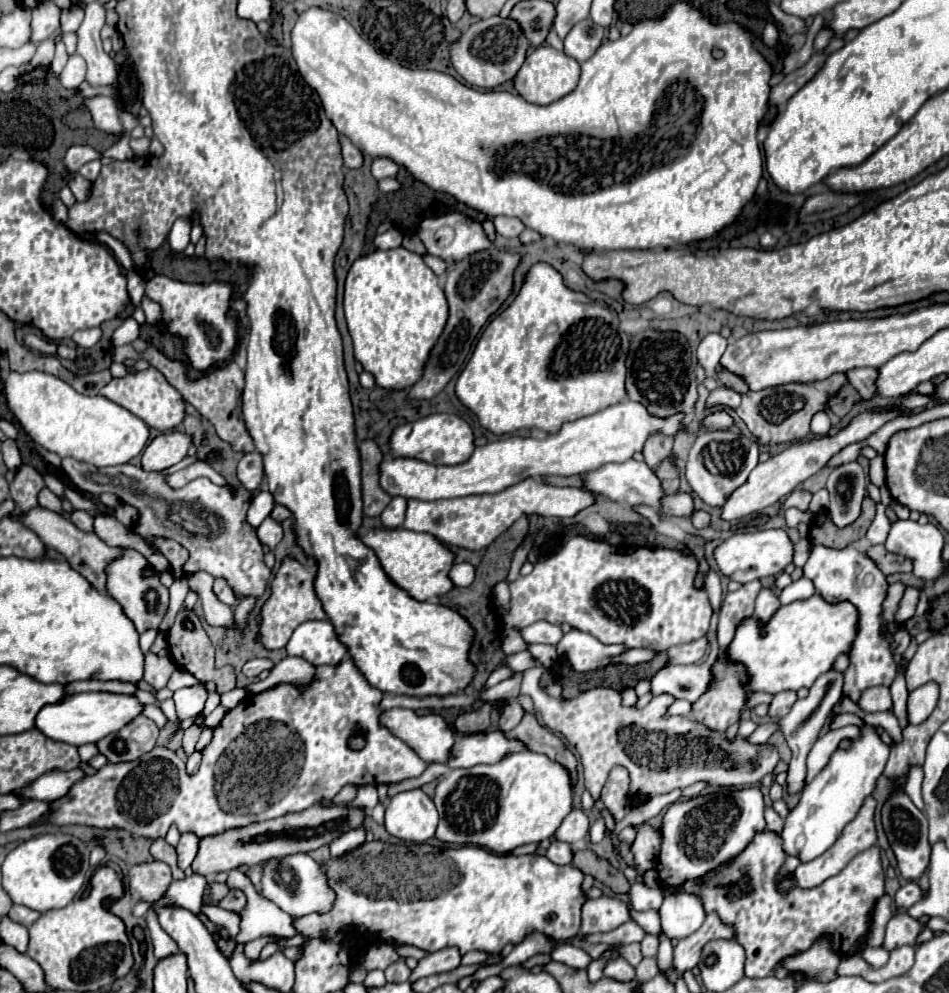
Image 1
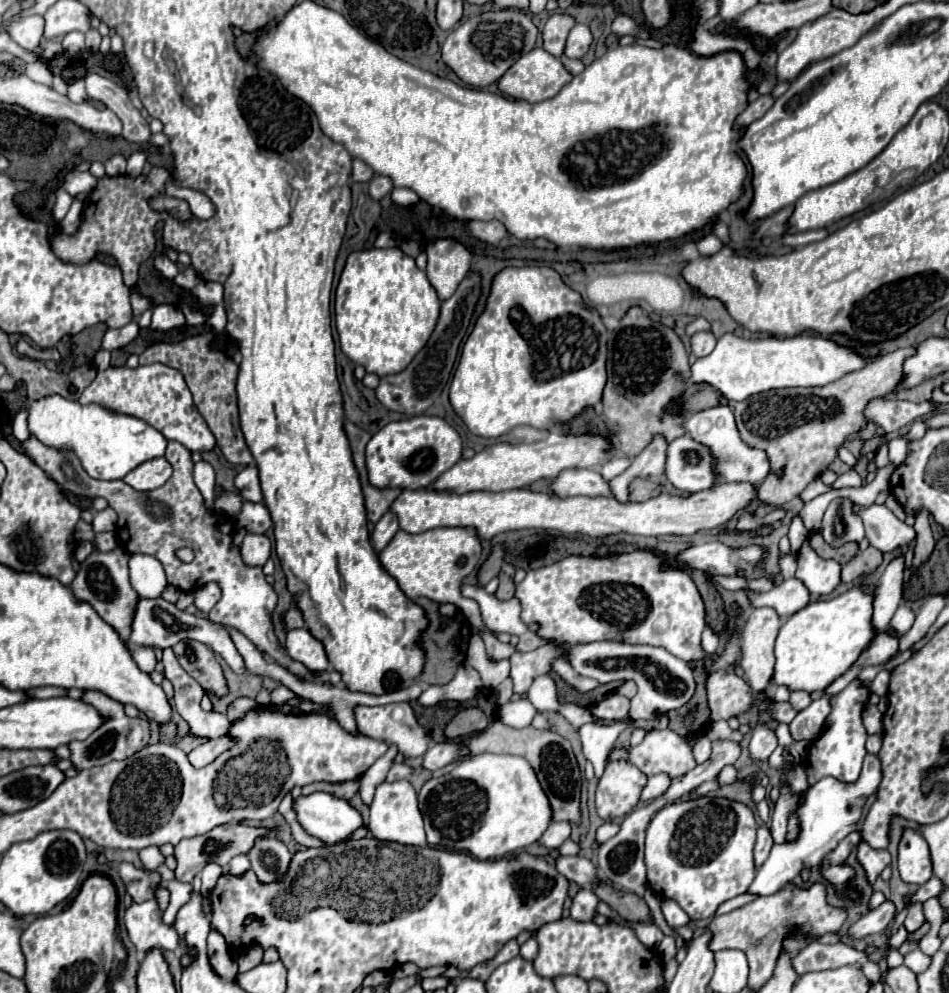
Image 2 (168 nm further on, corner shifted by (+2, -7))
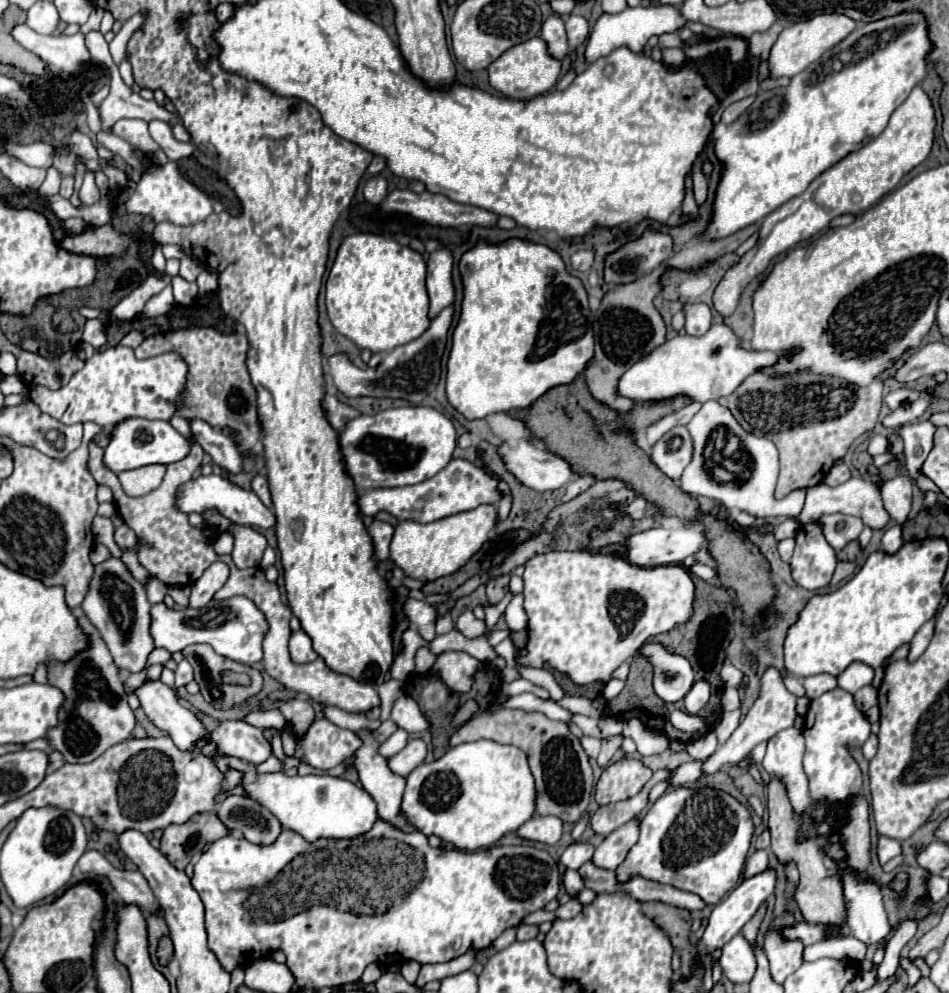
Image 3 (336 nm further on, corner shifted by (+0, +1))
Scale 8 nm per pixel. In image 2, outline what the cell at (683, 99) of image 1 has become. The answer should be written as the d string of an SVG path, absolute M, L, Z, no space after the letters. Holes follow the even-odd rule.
M303 1L295 5L285 19L273 27L267 35L263 35L255 53L259 55L259 67L271 71L279 77L283 87L303 99L317 117L321 117L321 129L327 137L337 143L343 143L351 157L365 161L375 173L387 175L393 179L395 187L413 189L423 201L441 211L457 217L457 219L477 219L477 221L501 221L507 231L517 239L537 239L543 237L557 247L589 247L589 249L623 249L637 245L651 245L681 239L693 231L703 229L707 223L713 223L727 207L743 195L743 183L747 179L747 165L741 155L733 149L737 145L737 129L735 117L743 113L749 105L747 97L751 91L747 79L747 67L737 51L717 53L713 57L699 57L693 51L679 45L663 45L659 49L651 49L645 45L627 45L627 47L611 47L603 57L595 59L585 67L583 73L575 75L569 85L565 85L553 99L541 103L527 103L509 99L489 91L477 91L459 87L449 79L441 79L429 71L409 65L407 61L397 59L389 51L385 51L379 43L369 41L361 35L353 25L345 21L343 15L325 9L313 1Z

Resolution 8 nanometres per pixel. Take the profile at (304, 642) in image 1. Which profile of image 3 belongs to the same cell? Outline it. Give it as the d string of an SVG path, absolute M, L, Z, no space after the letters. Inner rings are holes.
M297 631L297 633L291 635L289 655L291 655L291 661L299 663L299 665L301 663L311 663L311 661L315 661L319 657L311 647L311 639L303 631Z

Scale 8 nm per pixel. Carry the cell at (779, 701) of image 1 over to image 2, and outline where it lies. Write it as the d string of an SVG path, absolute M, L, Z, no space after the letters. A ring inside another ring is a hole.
M793 691L789 703L791 703L791 707L793 707L795 711L801 711L801 709L805 709L805 707L811 703L811 697L809 697L809 693L805 693L805 691Z

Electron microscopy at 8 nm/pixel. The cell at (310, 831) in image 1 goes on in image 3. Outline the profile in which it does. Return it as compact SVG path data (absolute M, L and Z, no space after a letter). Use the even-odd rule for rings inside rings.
M197 813L197 817L191 817L181 825L165 827L159 851L173 863L173 867L183 871L193 855L201 853L207 843L225 835L229 835L229 829L225 829L215 813Z

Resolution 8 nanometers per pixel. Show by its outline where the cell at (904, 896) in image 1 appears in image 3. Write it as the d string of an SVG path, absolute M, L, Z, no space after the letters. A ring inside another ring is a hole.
M799 921L795 925L783 927L781 929L781 937L785 941L795 941L799 939L803 945L813 945L817 941L823 941L827 937L827 929L821 925L809 925L805 921Z

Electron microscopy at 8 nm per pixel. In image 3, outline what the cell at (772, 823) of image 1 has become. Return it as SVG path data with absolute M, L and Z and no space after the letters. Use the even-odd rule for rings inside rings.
M755 851L755 853L749 857L747 865L745 865L743 877L749 879L749 877L753 877L753 875L757 875L757 873L763 873L765 869L767 869L767 851Z

